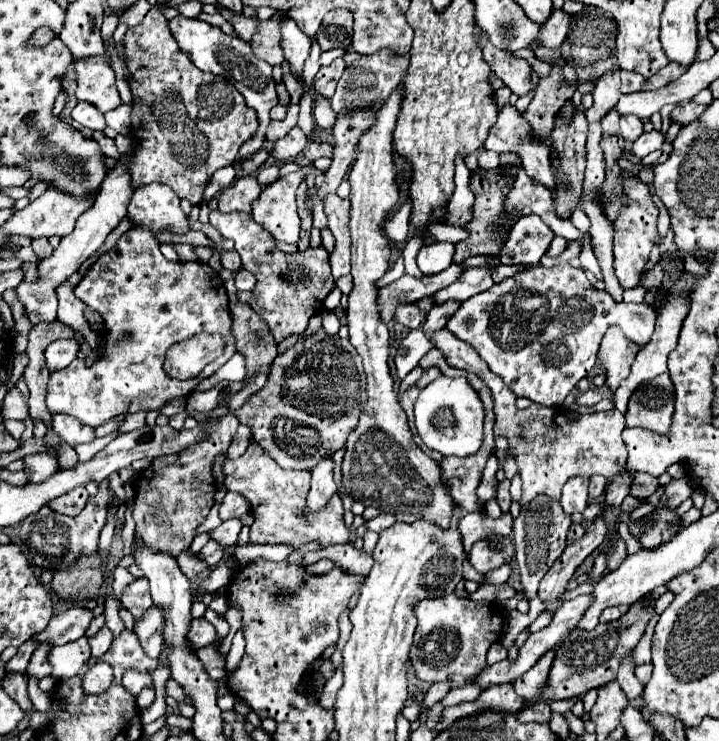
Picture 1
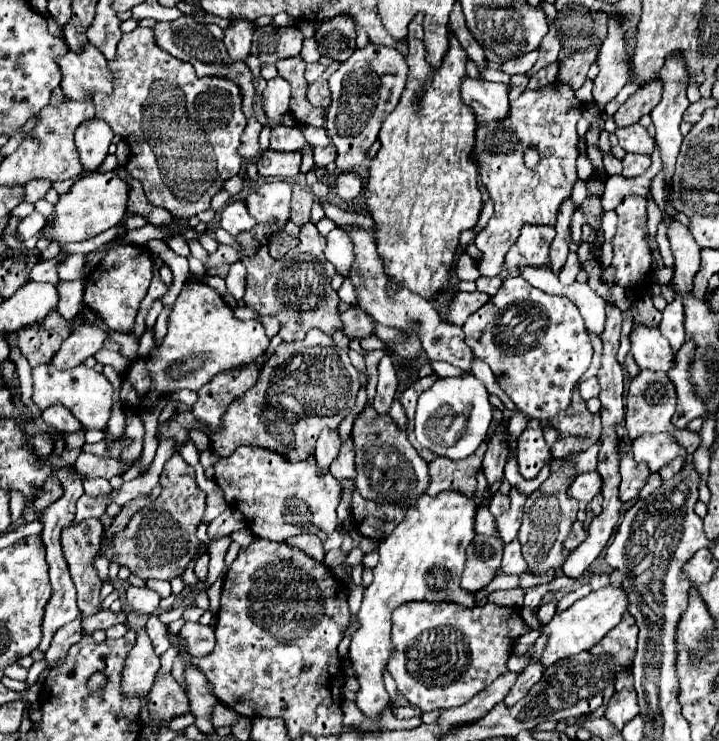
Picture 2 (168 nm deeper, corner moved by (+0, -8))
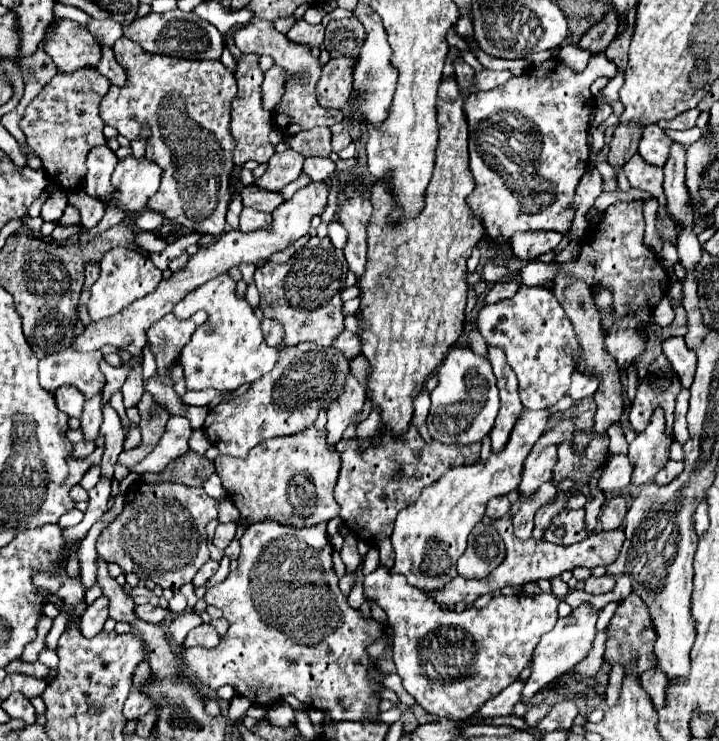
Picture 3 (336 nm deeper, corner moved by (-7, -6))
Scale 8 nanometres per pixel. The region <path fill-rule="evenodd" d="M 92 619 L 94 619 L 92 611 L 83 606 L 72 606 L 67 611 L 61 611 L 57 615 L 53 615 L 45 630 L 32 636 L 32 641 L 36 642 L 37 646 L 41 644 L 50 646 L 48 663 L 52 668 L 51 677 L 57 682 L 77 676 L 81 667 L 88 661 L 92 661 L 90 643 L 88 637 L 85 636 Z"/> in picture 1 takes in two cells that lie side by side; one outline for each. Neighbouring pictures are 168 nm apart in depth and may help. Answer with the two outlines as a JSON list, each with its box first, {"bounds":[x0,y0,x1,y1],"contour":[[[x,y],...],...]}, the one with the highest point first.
[{"bounds":[32,606,92,648],"contour":[[[72,606],[67,611],[53,615],[46,629],[33,635],[32,641],[36,642],[37,646],[46,644],[50,648],[76,641],[85,636],[92,619],[92,611],[83,606]]]},{"bounds":[48,636,92,682],"contour":[[[87,636],[52,647],[48,653],[48,663],[52,668],[51,677],[57,682],[77,676],[81,667],[88,661],[92,661],[92,653]]]}]

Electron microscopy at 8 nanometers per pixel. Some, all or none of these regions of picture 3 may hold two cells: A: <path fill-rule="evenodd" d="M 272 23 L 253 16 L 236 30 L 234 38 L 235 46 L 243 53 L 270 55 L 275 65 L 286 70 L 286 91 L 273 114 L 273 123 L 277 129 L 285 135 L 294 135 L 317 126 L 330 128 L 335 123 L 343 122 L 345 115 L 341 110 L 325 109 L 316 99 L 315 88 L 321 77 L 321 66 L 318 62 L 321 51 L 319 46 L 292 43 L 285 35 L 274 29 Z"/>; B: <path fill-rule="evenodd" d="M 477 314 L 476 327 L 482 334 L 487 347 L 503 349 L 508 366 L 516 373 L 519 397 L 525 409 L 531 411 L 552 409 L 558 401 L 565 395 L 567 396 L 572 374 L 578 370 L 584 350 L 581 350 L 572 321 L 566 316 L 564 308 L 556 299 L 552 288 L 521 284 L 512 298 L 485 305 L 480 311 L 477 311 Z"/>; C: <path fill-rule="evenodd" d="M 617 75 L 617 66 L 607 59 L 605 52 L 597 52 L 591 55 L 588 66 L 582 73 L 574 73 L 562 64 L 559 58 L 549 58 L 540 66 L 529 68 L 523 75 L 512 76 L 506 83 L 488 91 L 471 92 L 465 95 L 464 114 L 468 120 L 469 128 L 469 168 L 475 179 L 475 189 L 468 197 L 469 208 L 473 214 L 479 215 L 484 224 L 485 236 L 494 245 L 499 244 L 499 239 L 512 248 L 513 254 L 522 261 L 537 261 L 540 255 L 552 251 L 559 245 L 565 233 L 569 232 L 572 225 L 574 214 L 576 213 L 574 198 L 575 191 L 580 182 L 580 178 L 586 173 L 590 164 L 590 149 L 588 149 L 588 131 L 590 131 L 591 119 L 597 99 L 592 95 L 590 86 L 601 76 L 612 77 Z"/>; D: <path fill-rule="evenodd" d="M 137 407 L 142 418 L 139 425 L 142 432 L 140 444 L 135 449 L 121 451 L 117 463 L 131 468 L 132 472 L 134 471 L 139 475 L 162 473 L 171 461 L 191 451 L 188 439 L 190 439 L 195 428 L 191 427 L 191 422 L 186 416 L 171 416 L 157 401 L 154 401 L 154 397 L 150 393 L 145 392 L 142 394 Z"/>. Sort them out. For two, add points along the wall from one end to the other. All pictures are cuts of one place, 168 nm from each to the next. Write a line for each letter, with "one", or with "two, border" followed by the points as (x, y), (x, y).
A: one
B: one
C: two, border (563, 234), (556, 230), (542, 229), (518, 231), (511, 238), (510, 244)
D: two, border (171, 416), (166, 421), (163, 432), (154, 448), (130, 467)

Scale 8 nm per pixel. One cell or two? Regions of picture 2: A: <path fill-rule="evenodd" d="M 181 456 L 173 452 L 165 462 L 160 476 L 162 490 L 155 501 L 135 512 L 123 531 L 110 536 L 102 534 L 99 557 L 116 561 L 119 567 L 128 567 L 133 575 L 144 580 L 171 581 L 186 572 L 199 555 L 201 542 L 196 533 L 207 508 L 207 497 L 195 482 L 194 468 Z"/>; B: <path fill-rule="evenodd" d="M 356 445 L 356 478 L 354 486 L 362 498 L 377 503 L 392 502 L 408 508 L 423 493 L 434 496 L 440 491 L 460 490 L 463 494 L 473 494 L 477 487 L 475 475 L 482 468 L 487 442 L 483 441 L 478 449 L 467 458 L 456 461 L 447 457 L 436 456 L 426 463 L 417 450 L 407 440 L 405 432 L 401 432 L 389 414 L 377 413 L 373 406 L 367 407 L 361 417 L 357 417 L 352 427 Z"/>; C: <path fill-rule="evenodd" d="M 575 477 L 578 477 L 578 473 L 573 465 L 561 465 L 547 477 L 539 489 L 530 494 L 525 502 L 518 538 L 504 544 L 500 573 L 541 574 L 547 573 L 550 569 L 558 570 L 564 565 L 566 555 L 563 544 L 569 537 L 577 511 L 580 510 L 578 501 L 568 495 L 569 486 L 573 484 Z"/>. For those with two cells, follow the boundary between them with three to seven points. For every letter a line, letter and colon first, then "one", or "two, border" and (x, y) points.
A: one
B: two, border (428, 463), (428, 478), (426, 492)
C: two, border (518, 538), (521, 545), (521, 554), (532, 572)

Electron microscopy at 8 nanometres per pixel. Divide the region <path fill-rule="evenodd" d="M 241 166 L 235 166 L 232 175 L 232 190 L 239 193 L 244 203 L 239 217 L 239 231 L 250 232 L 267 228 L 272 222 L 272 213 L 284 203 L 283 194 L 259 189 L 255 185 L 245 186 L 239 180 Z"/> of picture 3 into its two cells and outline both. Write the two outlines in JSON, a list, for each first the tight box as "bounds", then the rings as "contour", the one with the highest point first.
[{"bounds":[232,166,284,214],"contour":[[[235,166],[232,175],[232,190],[239,193],[244,206],[272,214],[281,203],[284,203],[284,196],[279,192],[259,189],[255,185],[245,186],[242,184],[239,180],[240,171],[241,166]]]},{"bounds":[239,206,272,232],"contour":[[[244,206],[239,217],[239,231],[250,232],[259,230],[259,228],[267,228],[272,222],[271,213],[265,213],[263,211],[256,211]]]}]

